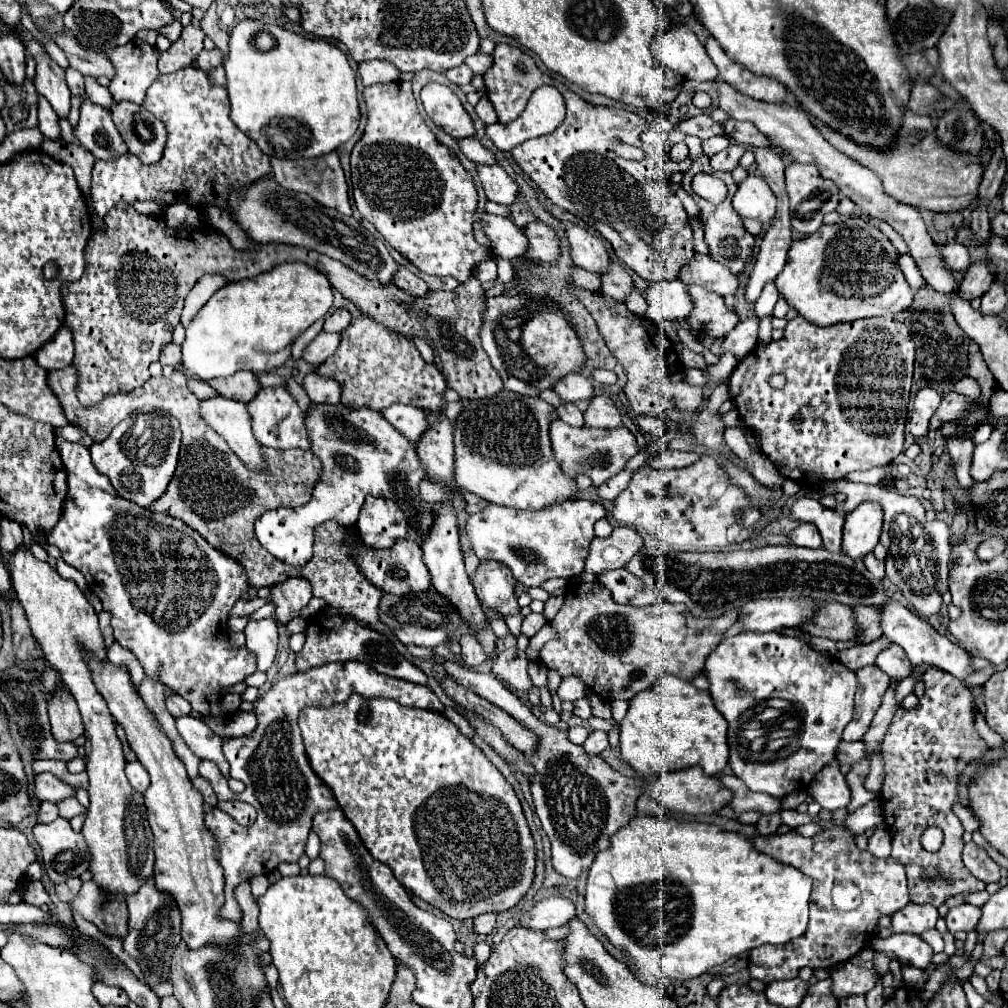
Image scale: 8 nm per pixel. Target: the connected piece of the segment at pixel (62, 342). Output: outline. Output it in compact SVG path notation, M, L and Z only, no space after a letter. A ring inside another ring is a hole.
M61 326L55 334L55 338L49 340L47 346L41 346L35 352L35 358L39 362L39 366L43 366L45 370L53 370L53 368L67 368L73 362L73 334L69 326Z

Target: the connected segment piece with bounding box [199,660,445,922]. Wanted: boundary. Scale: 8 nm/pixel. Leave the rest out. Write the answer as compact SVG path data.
M359 660L329 662L325 666L283 676L255 702L257 728L247 736L225 740L223 754L231 766L231 776L245 782L245 790L241 794L233 794L229 786L223 786L223 774L219 774L215 762L203 760L199 764L199 776L213 786L219 800L243 800L257 810L257 820L251 826L241 826L229 814L219 810L205 812L205 828L217 840L217 860L225 876L225 902L219 910L223 920L241 922L243 918L241 906L233 894L241 882L251 880L257 874L269 874L281 862L297 862L303 856L313 816L317 812L337 808L337 800L331 794L331 788L313 772L309 764L297 720L301 710L307 706L329 708L355 692L367 698L387 696L411 708L425 708L435 712L443 712L445 708L429 686L393 680Z

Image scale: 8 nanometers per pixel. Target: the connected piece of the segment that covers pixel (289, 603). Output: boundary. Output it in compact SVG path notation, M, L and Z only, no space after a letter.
M291 578L279 582L271 590L271 602L275 602L275 616L281 624L289 624L293 618L301 616L301 610L313 598L311 586L305 578Z

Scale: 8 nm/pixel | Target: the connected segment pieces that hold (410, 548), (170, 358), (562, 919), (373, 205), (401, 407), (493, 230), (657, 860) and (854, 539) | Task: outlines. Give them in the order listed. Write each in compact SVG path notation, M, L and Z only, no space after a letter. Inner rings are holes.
M351 532L353 538L357 540L357 548L353 548L355 552L355 560L357 566L361 566L361 572L383 592L391 592L391 594L415 594L415 592L427 592L431 588L431 574L423 562L423 552L421 546L415 540L403 538L401 542L397 542L397 546L393 550L373 550L373 548L365 548L365 544L361 542L359 534Z
M171 342L171 344L167 344L165 346L165 350L161 352L161 365L170 365L170 366L177 366L181 363L181 348L177 346L175 342Z
M551 896L537 902L523 918L521 926L533 930L547 930L555 926L565 926L567 922L575 920L575 906L567 896Z
M411 82L367 86L363 90L363 98L367 102L369 122L365 134L351 152L351 180L357 210L401 256L405 256L421 272L451 276L457 282L465 282L471 276L471 270L487 260L487 252L491 252L491 248L473 238L473 214L479 200L473 176L461 166L459 158L453 156L447 146L437 142L435 134L425 124L417 110Z
M393 404L385 412L381 412L389 424L393 424L401 434L405 434L413 444L421 440L427 424L427 414L411 404Z
M485 214L483 230L491 238L491 248L497 258L519 258L525 256L529 248L529 240L523 234L523 228L515 226L509 218Z
M637 814L637 818L631 818L627 826L617 830L611 838L611 846L603 852L597 854L591 870L589 870L589 880L587 880L587 896L585 896L585 910L589 916L595 920L599 930L611 940L615 948L621 948L627 952L627 956L645 972L651 976L665 976L665 978L675 978L675 980L689 980L695 978L703 972L707 972L713 966L719 966L727 962L733 956L739 956L743 952L749 952L755 946L761 944L785 944L793 938L799 938L807 930L807 916L809 916L809 892L811 892L811 878L799 872L793 866L781 864L773 860L771 856L759 852L753 848L753 844L737 834L737 832L727 832L715 824L705 824L705 822L677 822L673 818L663 818L663 816L643 816Z
M863 502L845 518L843 554L849 558L865 558L879 542L883 524L883 508L875 502Z

